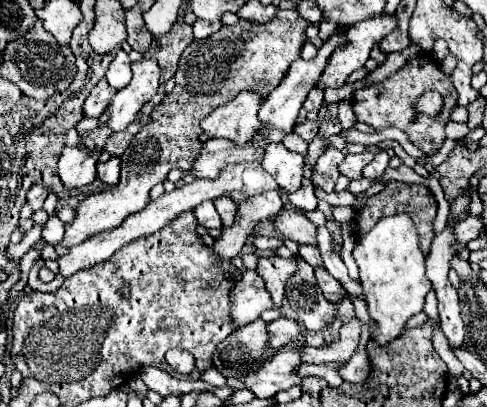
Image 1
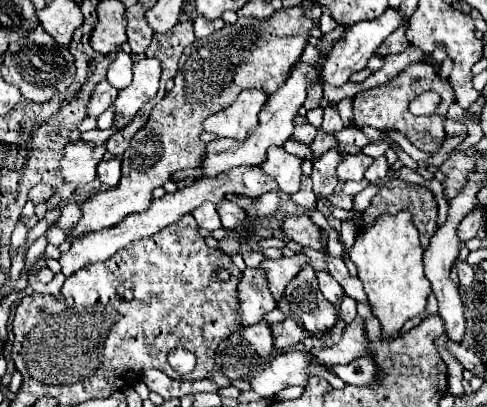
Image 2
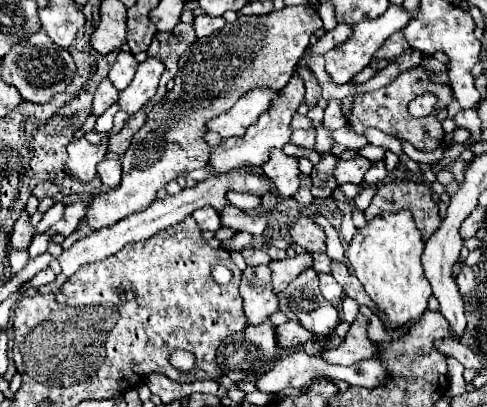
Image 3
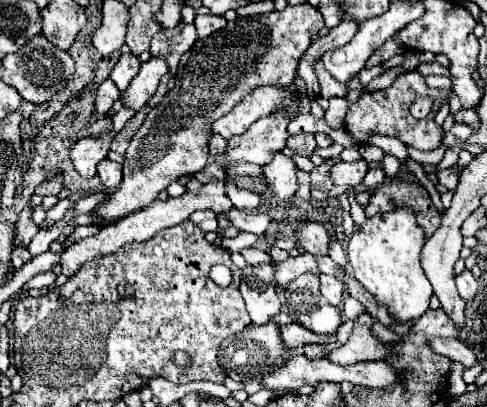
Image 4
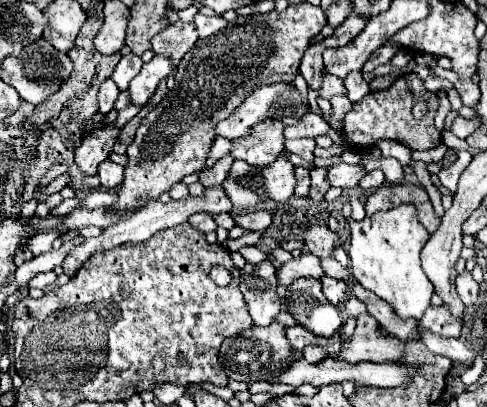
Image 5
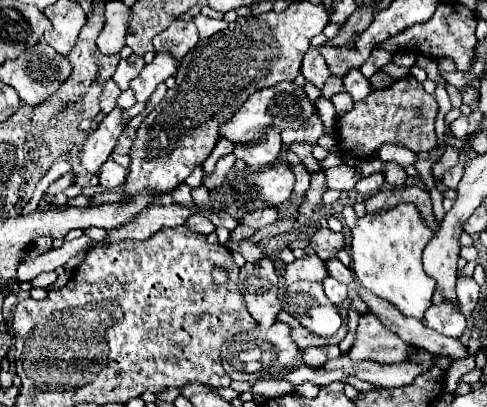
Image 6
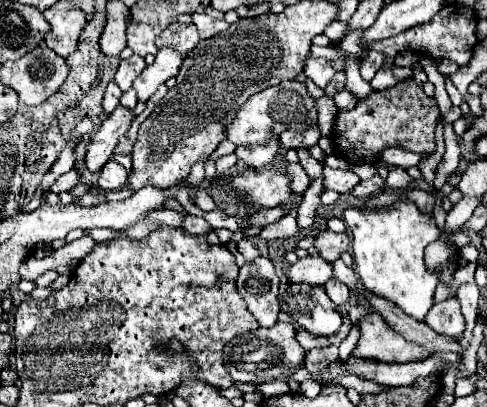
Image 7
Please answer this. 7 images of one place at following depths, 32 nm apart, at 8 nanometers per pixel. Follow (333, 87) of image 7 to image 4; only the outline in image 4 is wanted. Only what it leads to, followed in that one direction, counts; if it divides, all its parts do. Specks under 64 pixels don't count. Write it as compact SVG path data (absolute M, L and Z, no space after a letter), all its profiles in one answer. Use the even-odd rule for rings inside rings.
M322 59L318 60L315 64L316 76L318 76L318 82L320 82L320 88L322 88L322 96L346 96L348 94L348 86L346 84L340 84L338 80L332 80L332 76L326 72Z

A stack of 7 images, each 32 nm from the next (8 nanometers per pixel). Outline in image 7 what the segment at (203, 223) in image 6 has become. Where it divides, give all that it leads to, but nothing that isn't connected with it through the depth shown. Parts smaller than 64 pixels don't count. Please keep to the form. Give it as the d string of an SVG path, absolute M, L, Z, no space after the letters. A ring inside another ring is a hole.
M186 216L182 226L184 226L184 232L188 232L188 234L208 234L208 232L212 232L212 226L204 218L198 218L198 216Z

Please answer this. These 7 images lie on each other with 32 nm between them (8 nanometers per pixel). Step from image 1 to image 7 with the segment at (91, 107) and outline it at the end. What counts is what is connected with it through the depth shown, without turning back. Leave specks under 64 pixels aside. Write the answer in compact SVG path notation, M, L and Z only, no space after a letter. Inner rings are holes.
M108 82L106 92L104 92L104 98L102 98L102 108L104 108L106 114L110 114L118 106L120 94L122 94L122 90L116 86L116 82Z

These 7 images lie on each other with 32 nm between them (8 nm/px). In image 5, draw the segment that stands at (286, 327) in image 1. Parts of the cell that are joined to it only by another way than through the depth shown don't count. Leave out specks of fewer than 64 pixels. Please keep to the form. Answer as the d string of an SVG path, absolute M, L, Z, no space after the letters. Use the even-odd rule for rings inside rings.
M300 326L286 328L286 338L288 338L288 342L294 350L302 350L308 344L324 344L326 342L326 338L318 338L316 334L312 334L312 332L308 332L306 328L300 328Z

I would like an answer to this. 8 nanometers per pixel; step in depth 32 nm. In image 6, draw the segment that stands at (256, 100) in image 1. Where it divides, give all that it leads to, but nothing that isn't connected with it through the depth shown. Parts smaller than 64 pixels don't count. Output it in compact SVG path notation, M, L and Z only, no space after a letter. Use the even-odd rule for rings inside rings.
M280 82L276 86L268 86L268 88L262 88L262 90L256 90L254 94L250 94L248 100L240 106L240 110L234 112L234 116L228 122L218 126L218 132L220 132L220 136L228 138L230 142L250 142L250 140L258 140L260 130L268 124L272 124L280 130L298 128L312 114L314 114L314 106L306 98L306 92L300 90L294 82Z

